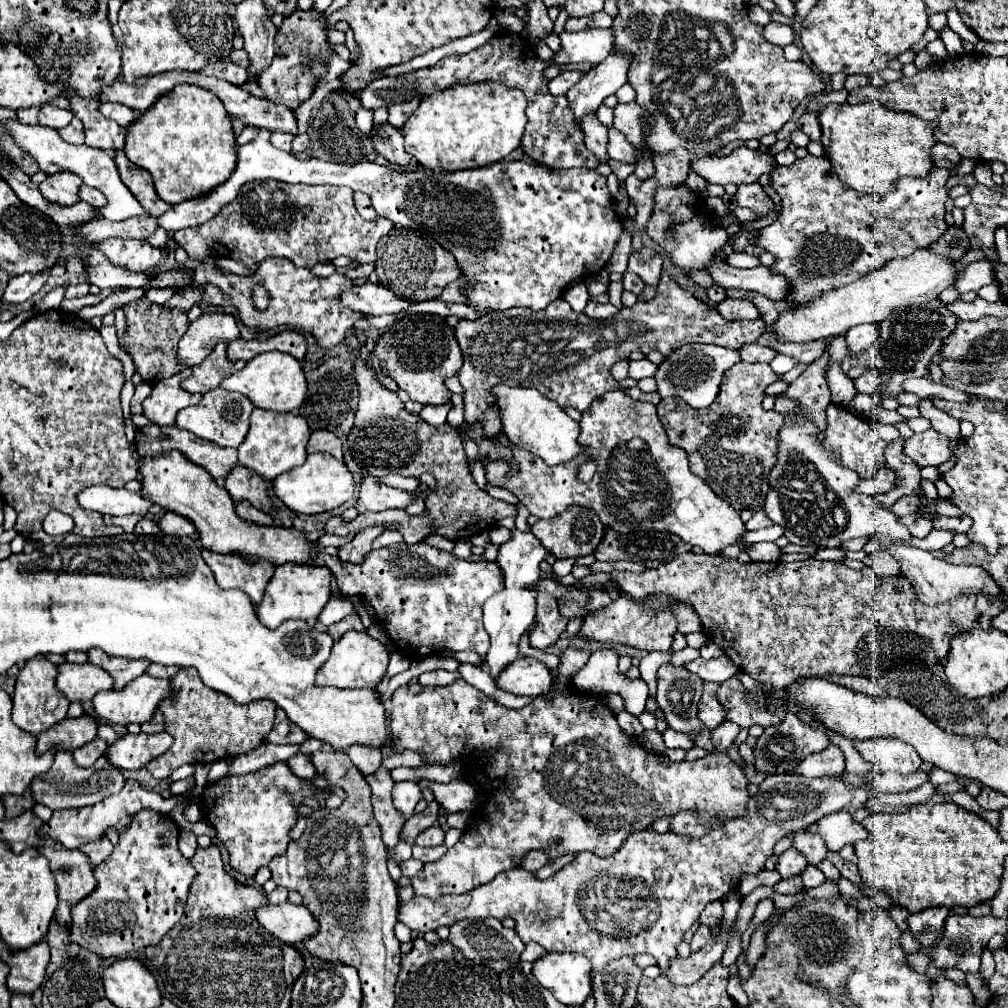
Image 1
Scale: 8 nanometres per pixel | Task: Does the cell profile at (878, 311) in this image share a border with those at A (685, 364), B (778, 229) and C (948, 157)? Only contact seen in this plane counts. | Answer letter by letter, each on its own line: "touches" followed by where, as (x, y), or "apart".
A: apart
B: touches (856, 279)
C: apart

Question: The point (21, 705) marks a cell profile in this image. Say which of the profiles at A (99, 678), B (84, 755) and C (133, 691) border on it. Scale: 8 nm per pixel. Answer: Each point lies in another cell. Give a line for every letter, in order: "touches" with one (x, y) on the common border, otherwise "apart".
A: touches (57, 688)
B: apart
C: apart

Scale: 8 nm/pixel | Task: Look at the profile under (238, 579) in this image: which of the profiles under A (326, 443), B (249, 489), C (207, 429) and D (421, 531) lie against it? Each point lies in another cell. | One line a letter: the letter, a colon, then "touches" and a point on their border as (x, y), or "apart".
A: apart
B: apart
C: apart
D: apart

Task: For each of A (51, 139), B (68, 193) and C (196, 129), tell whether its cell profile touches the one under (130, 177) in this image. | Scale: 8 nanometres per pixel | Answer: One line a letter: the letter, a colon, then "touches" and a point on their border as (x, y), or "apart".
A: touches (128, 188)
B: apart
C: touches (151, 177)

